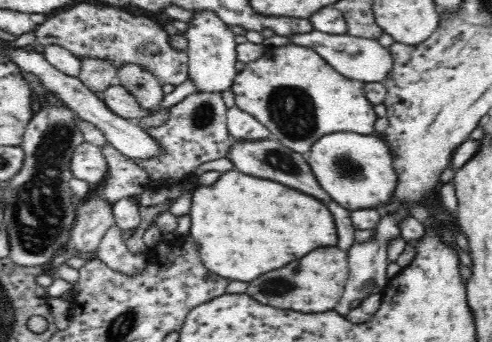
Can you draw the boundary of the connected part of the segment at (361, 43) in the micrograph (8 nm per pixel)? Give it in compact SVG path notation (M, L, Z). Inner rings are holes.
M312 30L307 33L291 34L287 36L289 42L296 46L312 48L330 66L340 74L360 82L382 82L393 66L393 58L388 49L383 48L377 40L362 38L348 34L332 35Z

